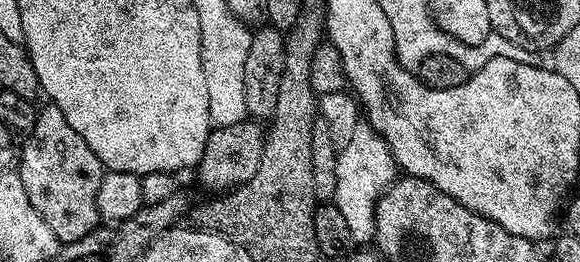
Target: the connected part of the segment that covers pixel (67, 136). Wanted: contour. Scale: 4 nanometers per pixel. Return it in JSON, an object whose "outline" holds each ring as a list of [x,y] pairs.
{"outline":[[[46,105],[39,110],[36,125],[23,143],[26,144],[20,147],[16,174],[24,185],[24,193],[28,193],[28,201],[32,201],[32,209],[44,217],[48,229],[56,233],[59,244],[75,243],[92,233],[100,223],[96,189],[100,189],[104,168],[96,153],[88,149],[84,137],[68,125],[58,107]]]}

